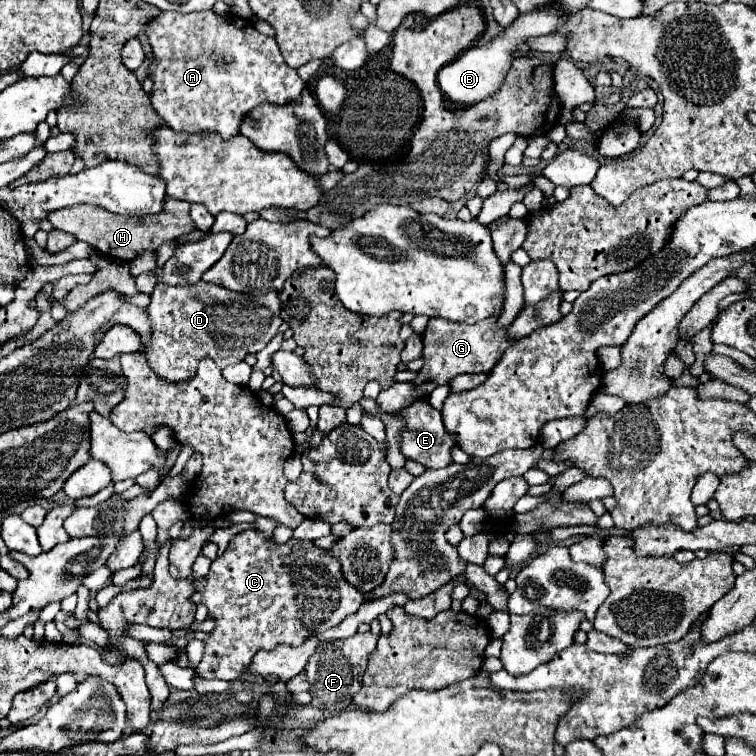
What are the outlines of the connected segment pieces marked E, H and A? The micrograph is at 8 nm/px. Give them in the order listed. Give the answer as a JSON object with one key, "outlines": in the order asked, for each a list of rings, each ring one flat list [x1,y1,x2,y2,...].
{"outlines":[[[416,401,414,405,402,409,402,417,406,419,406,427,402,431,404,457,432,469,452,463,450,447,456,443,448,437,438,409,434,409,428,401]],[[166,197,164,201,164,213,158,215,144,215,144,217,120,217,116,213,108,213,106,209,100,209,98,205,72,205,66,209,52,211,48,215,48,221,56,229,64,229,78,239,90,243,90,247,98,249,100,255,110,259,122,259,130,261,142,251,156,251,160,243,166,239,178,239,180,235,194,229,194,221,188,215,190,203,178,201,172,197]],[[212,11,200,13,160,13,146,29,148,41,154,51,154,61,148,67,148,77,154,81,152,105,160,117,174,131,216,131,224,139,238,133,240,121,260,103,288,103,298,101,304,81,296,75,296,69,286,65,278,45,272,37,258,33,248,19,236,15,216,15]]]}

